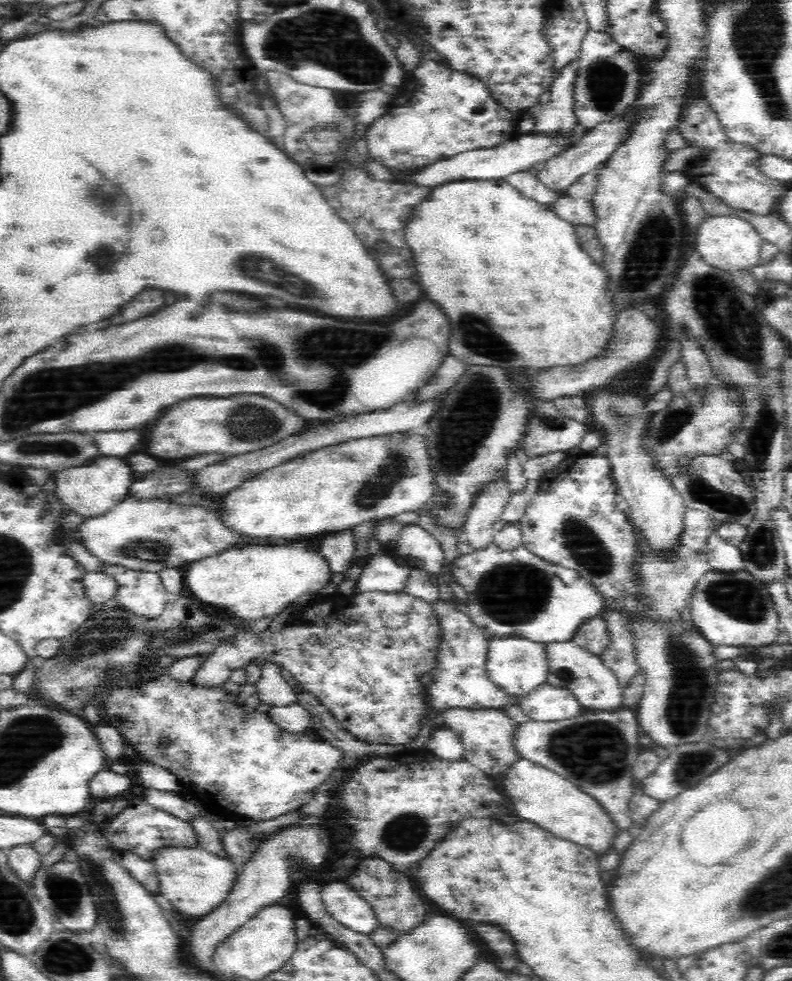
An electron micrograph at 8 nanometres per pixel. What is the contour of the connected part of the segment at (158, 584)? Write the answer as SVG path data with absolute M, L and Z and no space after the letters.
M104 563L100 571L107 572L119 580L120 590L115 596L119 606L128 607L138 615L158 616L168 602L168 591L159 573L110 563Z

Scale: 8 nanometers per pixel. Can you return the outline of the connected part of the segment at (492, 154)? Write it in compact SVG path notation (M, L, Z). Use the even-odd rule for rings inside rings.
M576 130L563 133L532 132L519 134L514 139L505 140L490 148L480 148L475 151L462 152L452 159L424 168L411 176L403 176L403 182L414 182L429 187L436 187L450 182L466 182L466 180L500 180L512 176L516 172L531 172L538 165L546 165L551 159L562 156L574 144L580 142L582 136L578 136Z

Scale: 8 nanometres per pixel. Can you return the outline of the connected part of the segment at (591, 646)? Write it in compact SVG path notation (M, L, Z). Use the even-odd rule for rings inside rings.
M605 618L591 620L584 624L572 642L594 656L602 657L612 648L612 634Z

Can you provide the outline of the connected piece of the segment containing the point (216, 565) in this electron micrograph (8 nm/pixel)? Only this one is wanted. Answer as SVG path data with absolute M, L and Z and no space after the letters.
M316 537L294 538L286 540L284 544L242 546L238 550L230 549L214 558L190 564L184 570L188 594L196 595L216 609L227 610L236 621L252 619L258 623L273 619L300 596L325 591L328 586L332 586L332 576L335 573L321 553Z

